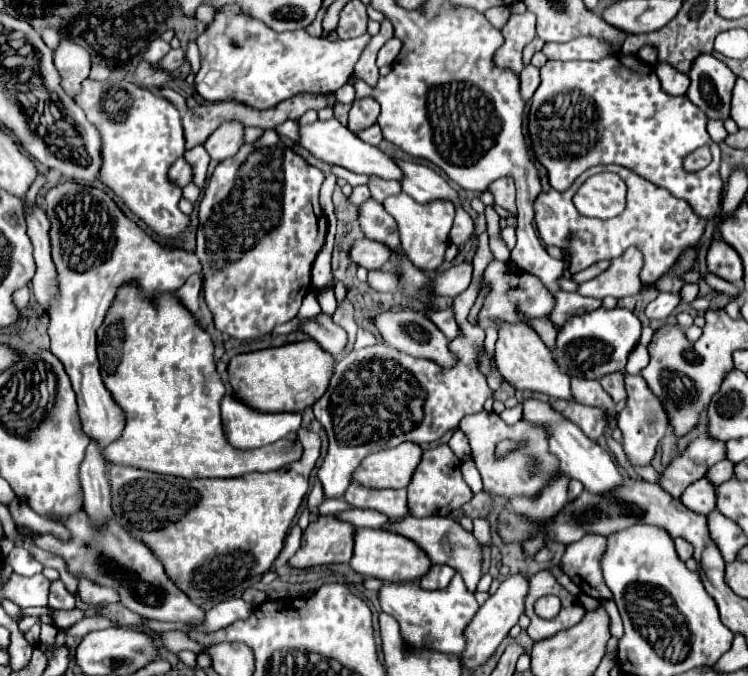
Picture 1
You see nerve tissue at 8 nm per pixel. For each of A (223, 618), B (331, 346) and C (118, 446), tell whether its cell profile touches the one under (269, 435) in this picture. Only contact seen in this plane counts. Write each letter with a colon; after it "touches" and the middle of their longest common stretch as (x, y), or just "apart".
A: apart
B: apart
C: touches (240, 448)

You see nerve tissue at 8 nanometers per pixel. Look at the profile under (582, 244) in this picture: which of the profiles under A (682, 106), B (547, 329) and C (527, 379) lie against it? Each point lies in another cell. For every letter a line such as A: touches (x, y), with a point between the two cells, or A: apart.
A: touches (644, 179)
B: apart
C: apart

